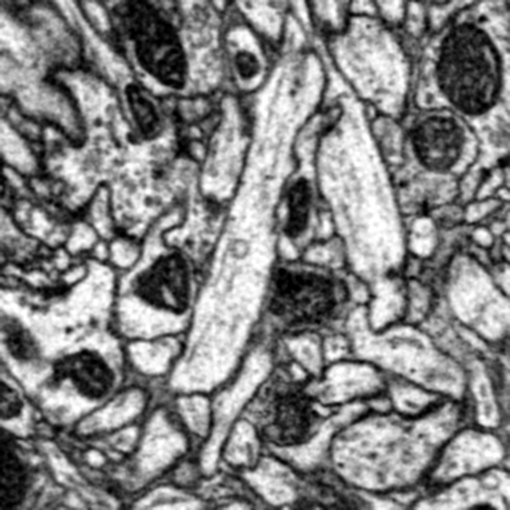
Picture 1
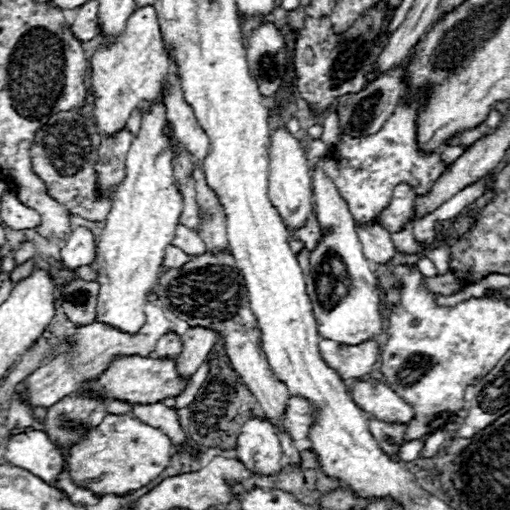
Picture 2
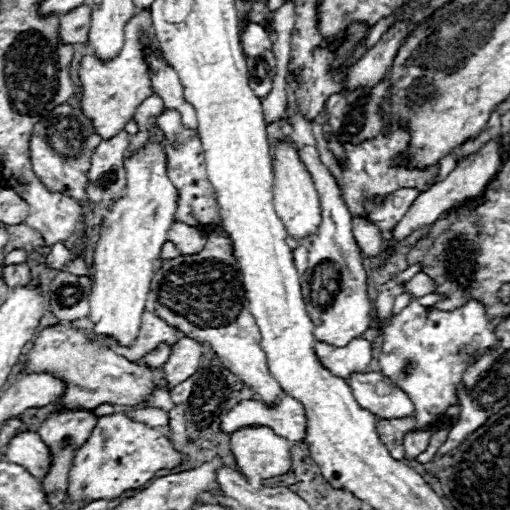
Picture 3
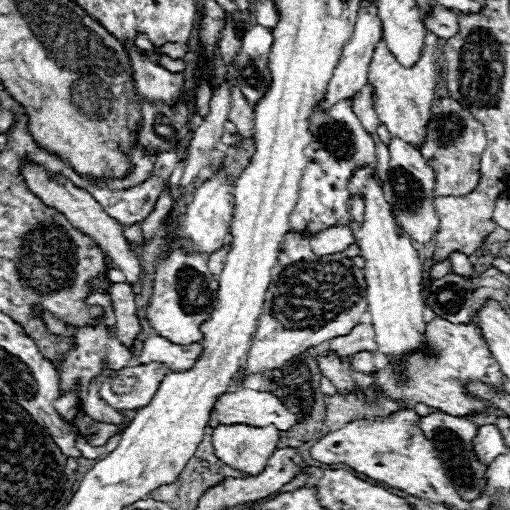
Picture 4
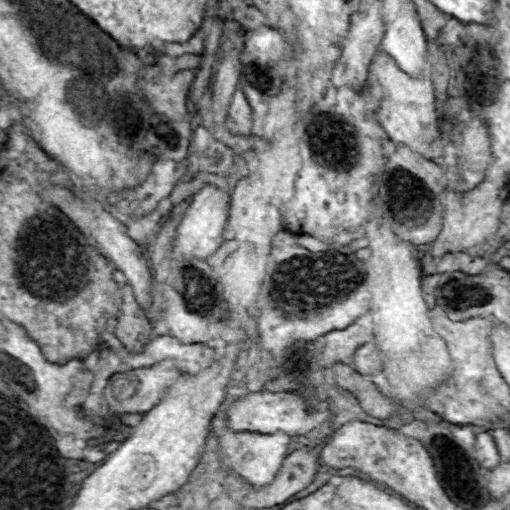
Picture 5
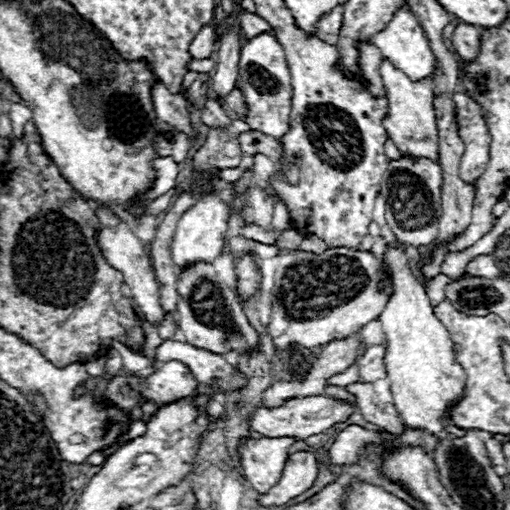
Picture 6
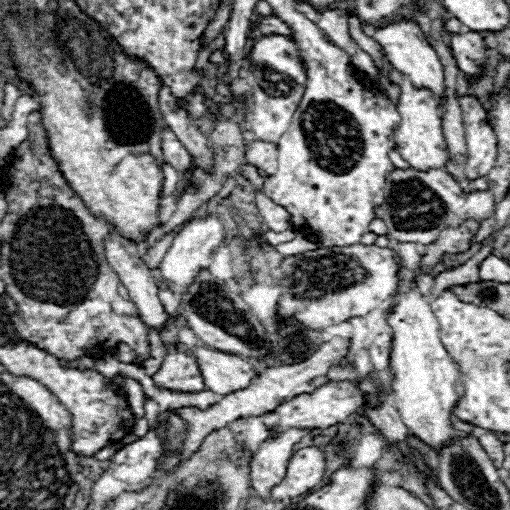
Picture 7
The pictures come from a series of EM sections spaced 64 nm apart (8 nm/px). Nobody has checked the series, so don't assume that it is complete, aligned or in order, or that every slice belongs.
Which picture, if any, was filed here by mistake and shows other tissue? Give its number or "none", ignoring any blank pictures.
none

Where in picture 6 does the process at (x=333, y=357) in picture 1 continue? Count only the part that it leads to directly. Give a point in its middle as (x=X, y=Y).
(x=372, y=365)

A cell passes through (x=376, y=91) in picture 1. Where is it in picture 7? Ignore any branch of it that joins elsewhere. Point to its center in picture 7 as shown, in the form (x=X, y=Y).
(x=420, y=139)

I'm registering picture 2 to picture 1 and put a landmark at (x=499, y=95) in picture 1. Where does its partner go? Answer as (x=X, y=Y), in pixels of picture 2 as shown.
(x=8, y=100)

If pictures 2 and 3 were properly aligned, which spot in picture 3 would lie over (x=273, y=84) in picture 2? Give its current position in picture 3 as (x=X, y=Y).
(x=269, y=82)

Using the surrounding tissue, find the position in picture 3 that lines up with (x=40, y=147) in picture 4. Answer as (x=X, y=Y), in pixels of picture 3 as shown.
(x=471, y=147)

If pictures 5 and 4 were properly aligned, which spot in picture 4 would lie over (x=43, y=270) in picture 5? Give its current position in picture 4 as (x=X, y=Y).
(x=39, y=268)

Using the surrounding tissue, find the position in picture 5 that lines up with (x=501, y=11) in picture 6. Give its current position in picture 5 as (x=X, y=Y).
(x=497, y=11)

